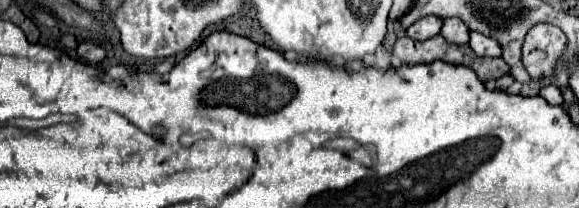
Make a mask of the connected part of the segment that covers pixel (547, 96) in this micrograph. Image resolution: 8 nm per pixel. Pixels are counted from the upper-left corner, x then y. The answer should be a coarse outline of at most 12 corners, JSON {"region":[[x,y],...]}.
{"region":[[555,84],[543,87],[539,95],[551,105],[562,105],[562,92]]}

